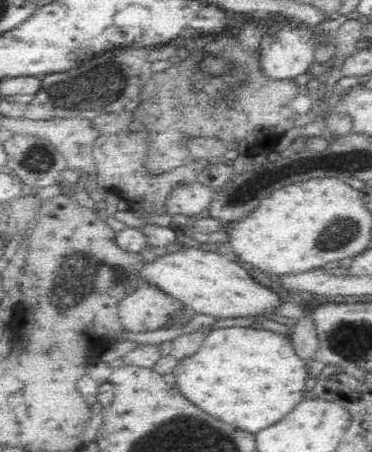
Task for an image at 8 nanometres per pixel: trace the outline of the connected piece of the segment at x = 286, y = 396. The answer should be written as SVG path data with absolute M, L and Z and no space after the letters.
M249 323L246 327L225 327L211 330L205 336L204 341L205 343L201 345L201 349L199 349L193 357L178 360L177 365L172 369L172 373L176 379L174 385L179 387L177 391L181 393L183 397L187 397L193 405L197 405L199 409L203 409L205 413L209 413L209 415L213 415L213 417L221 419L223 423L229 423L229 425L233 425L233 427L237 427L237 429L243 429L243 431L249 431L249 433L257 433L257 431L261 431L261 429L265 429L265 427L269 427L269 425L275 425L277 419L281 419L283 415L291 413L291 411L295 409L295 405L303 399L303 387L305 387L305 379L307 379L307 366L305 366L305 362L297 357L297 354L293 351L292 341L287 335L282 333L278 334L277 332L264 328L252 328Z

